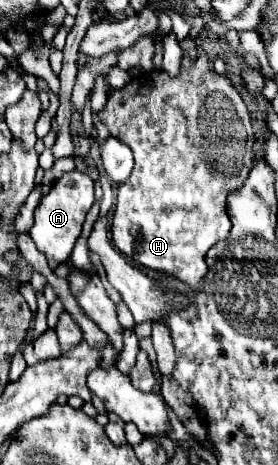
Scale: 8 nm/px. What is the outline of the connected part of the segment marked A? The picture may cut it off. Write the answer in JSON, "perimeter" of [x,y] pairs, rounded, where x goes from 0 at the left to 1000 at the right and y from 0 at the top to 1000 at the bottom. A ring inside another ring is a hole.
{"perimeter":[[[277,363],[227,372],[219,385],[205,385],[176,402],[176,411],[147,419],[147,432],[126,449],[126,480],[104,492],[104,510],[126,518],[133,535],[169,553],[183,578],[248,557],[255,535],[277,510],[291,505],[291,488],[327,441],[335,441],[335,385]]]}

